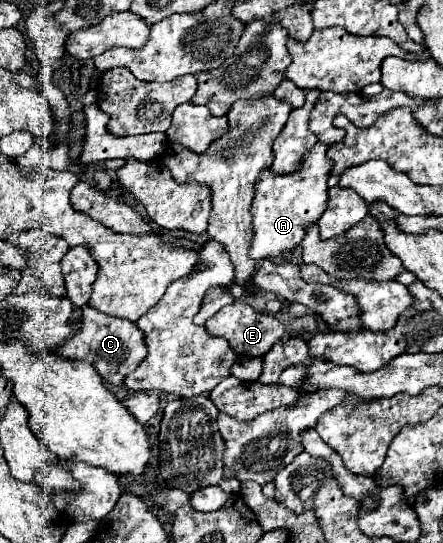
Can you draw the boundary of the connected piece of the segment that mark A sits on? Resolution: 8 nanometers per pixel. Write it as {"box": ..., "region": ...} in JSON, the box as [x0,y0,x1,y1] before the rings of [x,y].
{"box":[251,143,329,259],"region":[[[315,143],[313,151],[305,155],[305,167],[297,175],[273,175],[271,169],[261,175],[255,187],[253,199],[253,221],[251,221],[251,259],[275,259],[281,251],[293,249],[305,237],[305,227],[317,223],[327,203],[327,179],[329,179],[329,157],[325,155],[325,143]]]}

